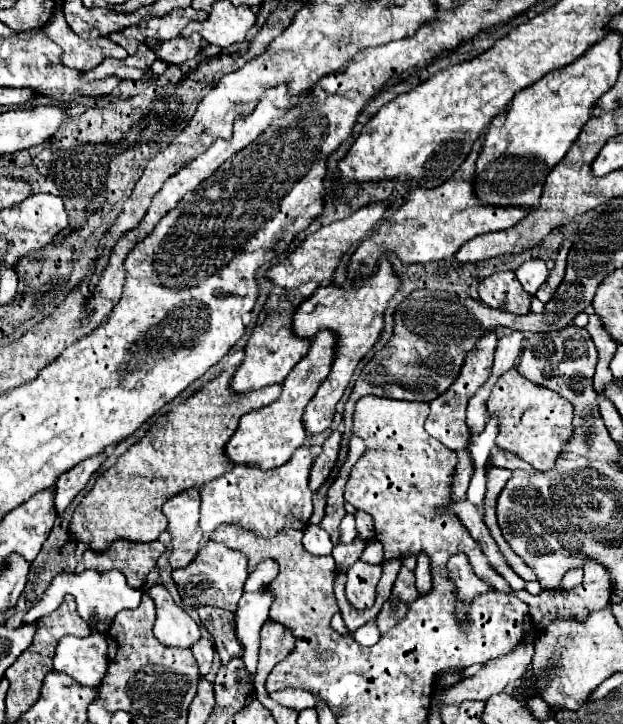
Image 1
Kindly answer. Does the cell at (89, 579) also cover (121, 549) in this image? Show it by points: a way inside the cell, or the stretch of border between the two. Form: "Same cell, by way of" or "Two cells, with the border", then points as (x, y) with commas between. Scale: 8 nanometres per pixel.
Two cells, with the border (75, 573), (82, 573), (84, 570), (108, 572), (108, 570), (116, 569), (124, 574), (130, 588), (142, 590)

